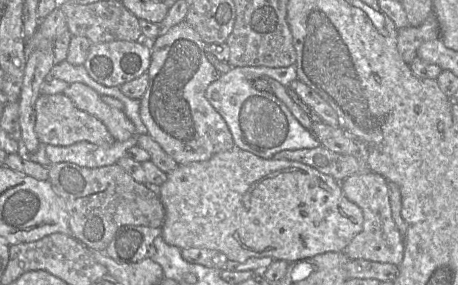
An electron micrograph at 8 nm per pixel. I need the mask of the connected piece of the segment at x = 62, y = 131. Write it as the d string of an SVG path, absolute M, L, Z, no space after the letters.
M42 93L35 103L35 132L40 142L54 146L70 146L89 142L99 146L111 146L116 140L105 124L95 116L79 109L65 94Z

